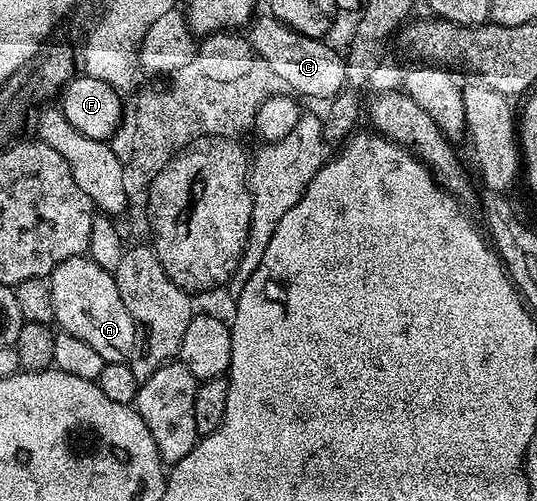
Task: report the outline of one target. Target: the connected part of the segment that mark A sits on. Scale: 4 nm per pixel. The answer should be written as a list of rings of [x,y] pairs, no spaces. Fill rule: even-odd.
[[[83,255],[60,263],[48,280],[57,328],[68,335],[76,335],[76,339],[84,339],[84,343],[93,347],[106,362],[129,362],[136,331],[132,315],[117,290],[114,274],[100,267],[90,256]]]

